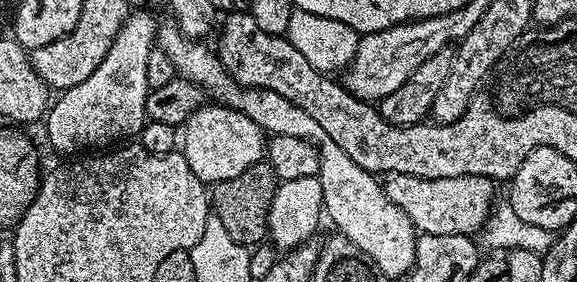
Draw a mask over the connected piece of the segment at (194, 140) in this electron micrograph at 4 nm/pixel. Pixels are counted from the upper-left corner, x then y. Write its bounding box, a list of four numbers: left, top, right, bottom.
[181,103,267,185]

